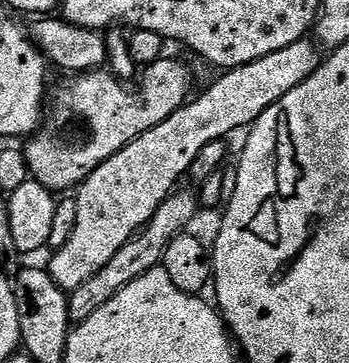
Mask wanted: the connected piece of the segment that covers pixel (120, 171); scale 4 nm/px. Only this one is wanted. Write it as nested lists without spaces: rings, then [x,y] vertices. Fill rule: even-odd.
[[[303,38],[292,42],[292,46],[284,46],[284,50],[276,50],[276,54],[268,54],[264,58],[256,58],[256,62],[223,71],[219,75],[222,77],[215,84],[208,85],[198,97],[195,95],[183,104],[180,110],[176,110],[176,114],[164,118],[164,122],[152,126],[152,130],[140,134],[131,144],[125,144],[116,154],[112,154],[112,158],[92,170],[90,177],[82,181],[76,192],[76,230],[72,230],[72,238],[68,238],[68,242],[64,242],[64,246],[53,253],[54,257],[48,263],[50,277],[63,290],[72,290],[81,283],[88,282],[92,274],[100,274],[100,270],[104,270],[104,266],[108,266],[108,262],[116,258],[116,250],[120,250],[120,246],[124,246],[128,238],[138,235],[146,227],[152,214],[156,214],[156,210],[169,198],[171,192],[179,187],[178,179],[189,173],[190,167],[196,162],[196,154],[200,154],[200,150],[204,150],[208,142],[225,141],[226,135],[237,128],[249,129],[250,125],[258,121],[260,114],[268,110],[268,106],[280,102],[280,98],[288,94],[288,90],[296,90],[300,82],[304,82],[318,69],[318,52],[320,53],[319,45],[313,39]]]

